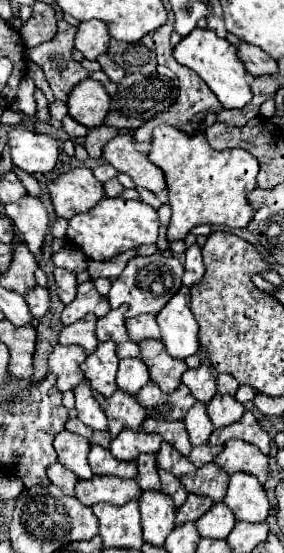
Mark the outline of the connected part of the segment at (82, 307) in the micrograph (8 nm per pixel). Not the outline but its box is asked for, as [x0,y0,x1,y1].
[61,280,111,326]

